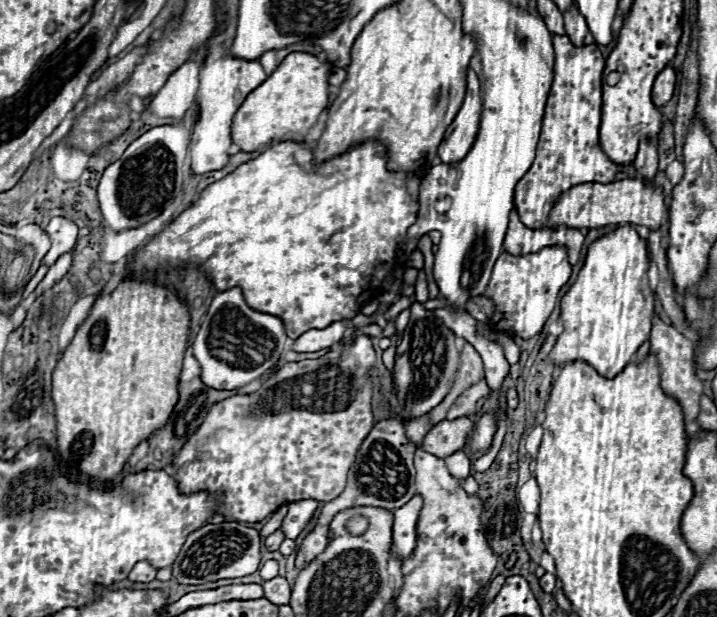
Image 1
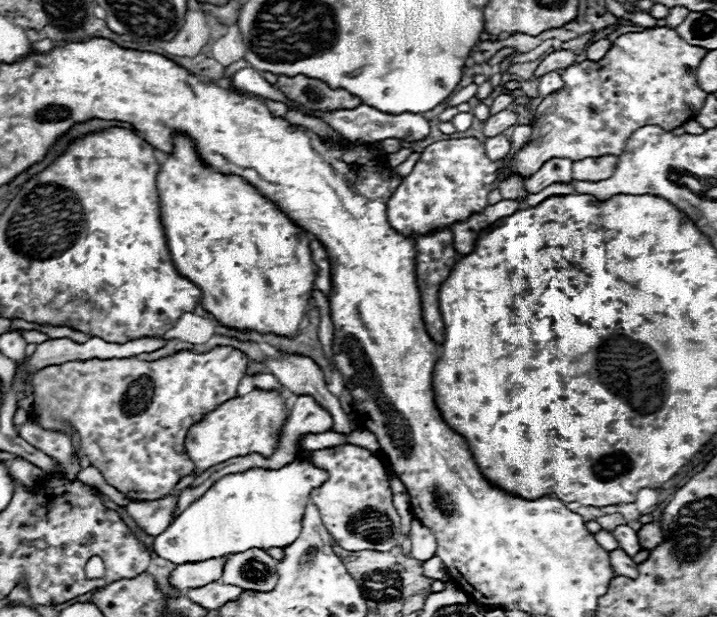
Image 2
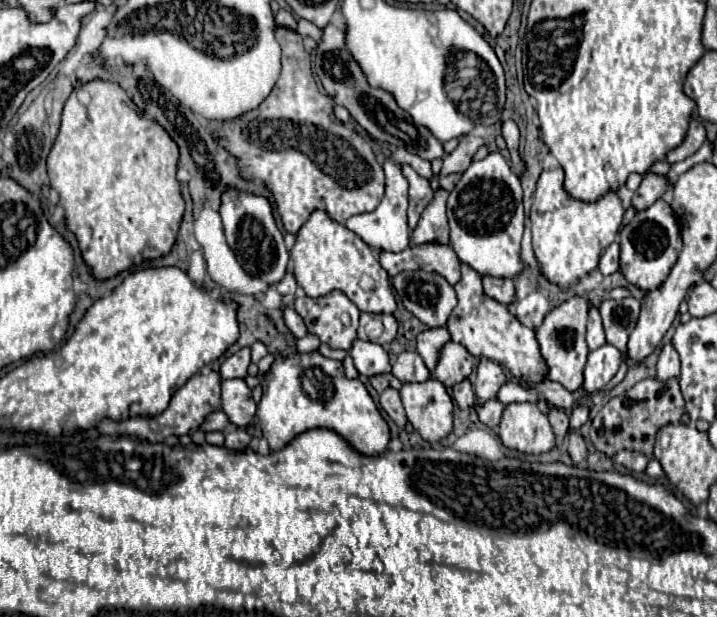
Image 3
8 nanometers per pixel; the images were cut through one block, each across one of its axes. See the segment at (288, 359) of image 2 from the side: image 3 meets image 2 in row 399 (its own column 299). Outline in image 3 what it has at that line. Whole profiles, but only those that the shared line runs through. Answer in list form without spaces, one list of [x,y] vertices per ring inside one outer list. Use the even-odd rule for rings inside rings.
[[[288,304],[288,306],[284,308],[284,322],[286,322],[288,330],[290,330],[296,338],[302,338],[302,336],[306,336],[306,334],[308,334],[308,330],[306,330],[306,324],[304,324],[302,316],[294,310],[294,306],[292,306],[292,304]]]

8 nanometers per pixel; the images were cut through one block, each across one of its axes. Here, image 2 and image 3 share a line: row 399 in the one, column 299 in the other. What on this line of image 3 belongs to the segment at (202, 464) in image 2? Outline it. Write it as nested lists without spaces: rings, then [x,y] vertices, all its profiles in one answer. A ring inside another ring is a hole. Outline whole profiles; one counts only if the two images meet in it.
[[[312,212],[310,220],[296,234],[296,244],[290,256],[294,260],[292,272],[296,276],[296,282],[304,288],[306,296],[320,298],[334,290],[340,290],[358,306],[360,312],[394,314],[398,304],[390,286],[388,272],[384,272],[374,252],[360,236],[350,232],[346,226],[330,220],[326,212]]]

